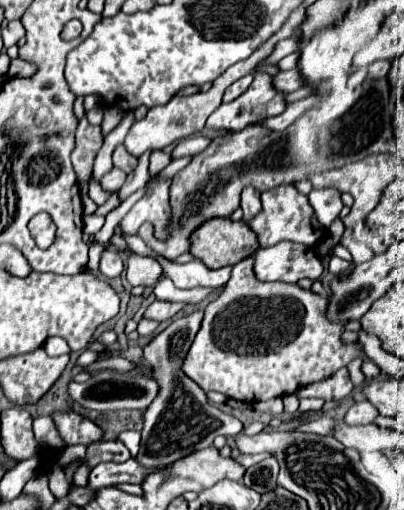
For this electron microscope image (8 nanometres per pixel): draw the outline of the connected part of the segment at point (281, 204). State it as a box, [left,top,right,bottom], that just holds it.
[249,184,327,246]

